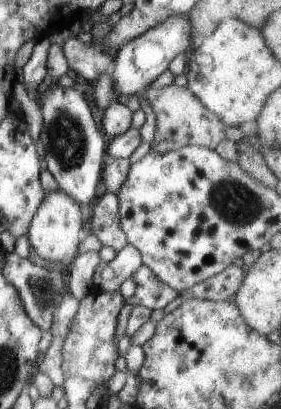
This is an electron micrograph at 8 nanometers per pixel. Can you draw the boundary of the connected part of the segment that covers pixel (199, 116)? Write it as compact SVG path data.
M173 83L162 89L152 89L148 86L145 90L156 114L156 131L151 141L151 149L157 154L165 154L184 146L204 146L214 150L220 141L226 139L226 124L213 111L205 108L187 87Z

